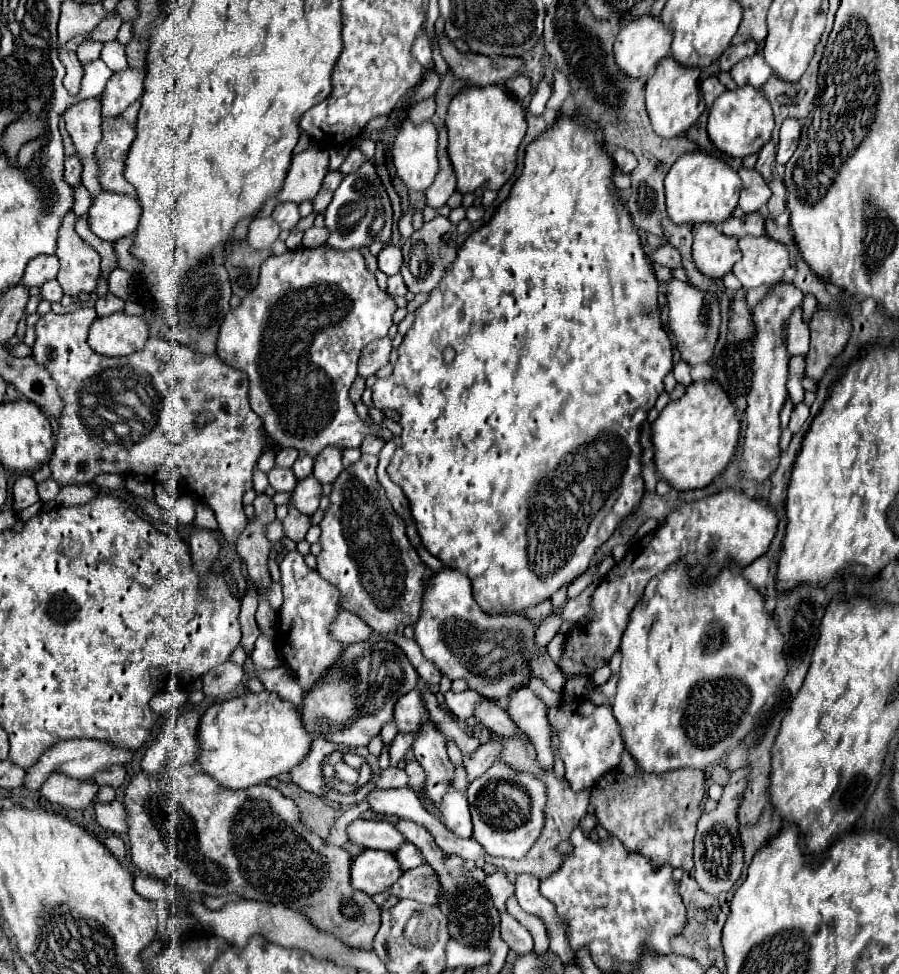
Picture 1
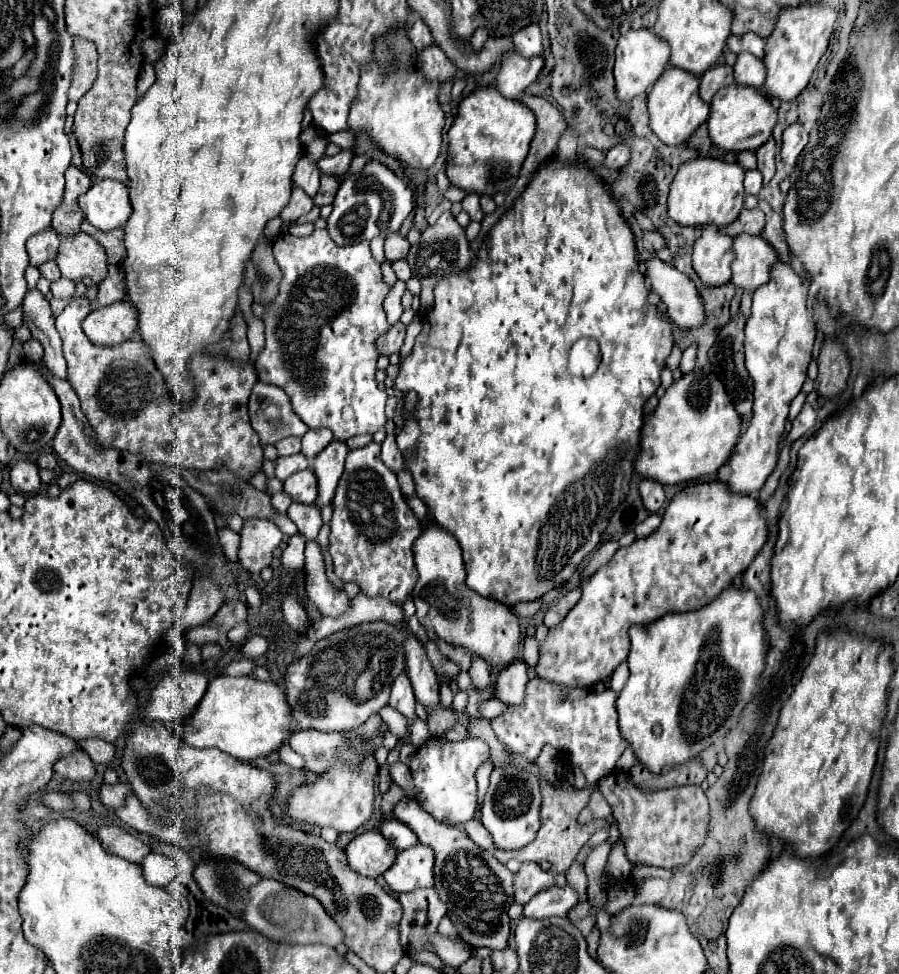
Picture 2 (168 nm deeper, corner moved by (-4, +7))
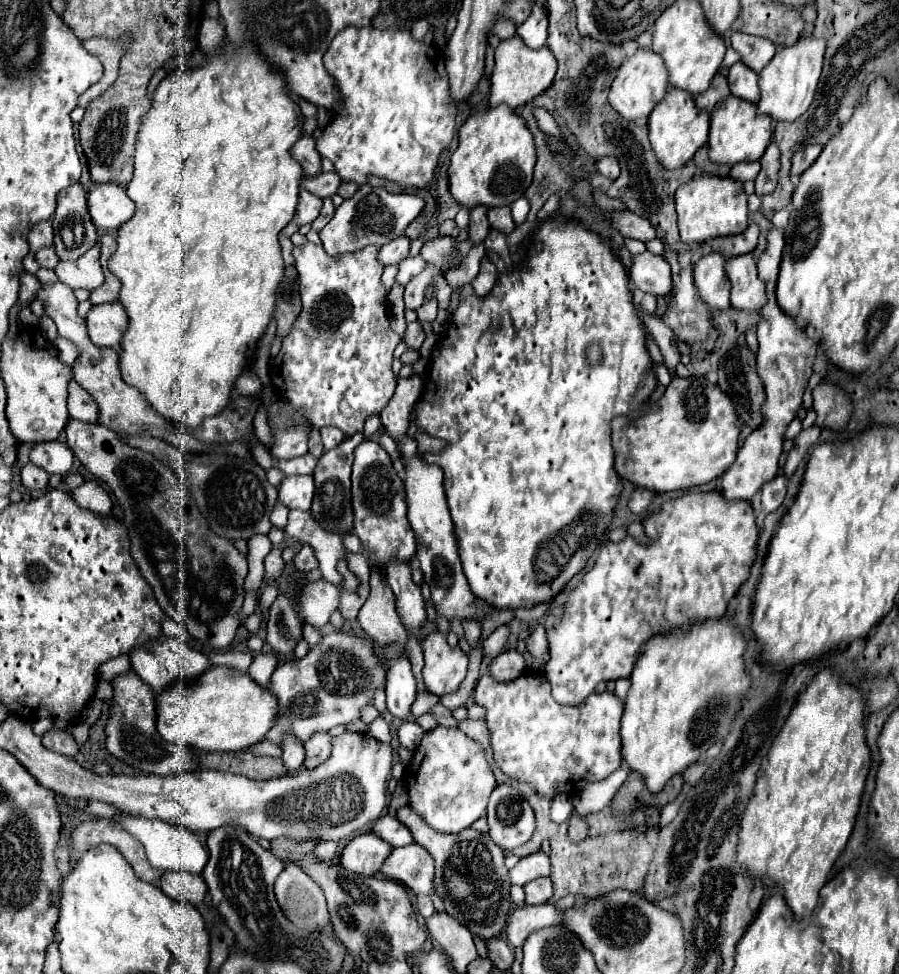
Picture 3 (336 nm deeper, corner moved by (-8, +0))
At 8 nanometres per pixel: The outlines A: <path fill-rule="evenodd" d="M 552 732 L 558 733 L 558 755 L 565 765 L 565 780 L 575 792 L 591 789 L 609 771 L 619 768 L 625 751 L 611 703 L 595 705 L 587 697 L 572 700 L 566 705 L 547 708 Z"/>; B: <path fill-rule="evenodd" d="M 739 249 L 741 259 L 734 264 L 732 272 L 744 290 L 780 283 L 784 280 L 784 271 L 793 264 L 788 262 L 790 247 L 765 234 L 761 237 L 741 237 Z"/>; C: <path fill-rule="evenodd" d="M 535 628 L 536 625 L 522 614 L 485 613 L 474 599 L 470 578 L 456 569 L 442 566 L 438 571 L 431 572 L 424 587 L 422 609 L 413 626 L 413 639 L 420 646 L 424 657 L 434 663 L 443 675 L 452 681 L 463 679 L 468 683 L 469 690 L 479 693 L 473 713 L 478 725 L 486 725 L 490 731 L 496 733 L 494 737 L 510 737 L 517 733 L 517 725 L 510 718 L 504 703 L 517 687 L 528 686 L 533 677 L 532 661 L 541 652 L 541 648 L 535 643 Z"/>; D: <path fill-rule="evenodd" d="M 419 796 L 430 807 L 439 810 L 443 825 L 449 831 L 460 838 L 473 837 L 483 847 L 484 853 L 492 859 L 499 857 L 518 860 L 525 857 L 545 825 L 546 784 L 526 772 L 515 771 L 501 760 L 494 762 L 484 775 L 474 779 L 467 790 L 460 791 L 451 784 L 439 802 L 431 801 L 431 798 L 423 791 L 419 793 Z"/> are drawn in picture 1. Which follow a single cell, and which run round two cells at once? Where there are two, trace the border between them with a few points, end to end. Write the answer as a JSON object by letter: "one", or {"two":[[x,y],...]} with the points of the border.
{"A":"one","B":"one","C":{"two":[[479,696],[485,695],[494,701],[503,703]]},"D":{"two":[[467,790],[466,796],[472,825],[471,836]]}}

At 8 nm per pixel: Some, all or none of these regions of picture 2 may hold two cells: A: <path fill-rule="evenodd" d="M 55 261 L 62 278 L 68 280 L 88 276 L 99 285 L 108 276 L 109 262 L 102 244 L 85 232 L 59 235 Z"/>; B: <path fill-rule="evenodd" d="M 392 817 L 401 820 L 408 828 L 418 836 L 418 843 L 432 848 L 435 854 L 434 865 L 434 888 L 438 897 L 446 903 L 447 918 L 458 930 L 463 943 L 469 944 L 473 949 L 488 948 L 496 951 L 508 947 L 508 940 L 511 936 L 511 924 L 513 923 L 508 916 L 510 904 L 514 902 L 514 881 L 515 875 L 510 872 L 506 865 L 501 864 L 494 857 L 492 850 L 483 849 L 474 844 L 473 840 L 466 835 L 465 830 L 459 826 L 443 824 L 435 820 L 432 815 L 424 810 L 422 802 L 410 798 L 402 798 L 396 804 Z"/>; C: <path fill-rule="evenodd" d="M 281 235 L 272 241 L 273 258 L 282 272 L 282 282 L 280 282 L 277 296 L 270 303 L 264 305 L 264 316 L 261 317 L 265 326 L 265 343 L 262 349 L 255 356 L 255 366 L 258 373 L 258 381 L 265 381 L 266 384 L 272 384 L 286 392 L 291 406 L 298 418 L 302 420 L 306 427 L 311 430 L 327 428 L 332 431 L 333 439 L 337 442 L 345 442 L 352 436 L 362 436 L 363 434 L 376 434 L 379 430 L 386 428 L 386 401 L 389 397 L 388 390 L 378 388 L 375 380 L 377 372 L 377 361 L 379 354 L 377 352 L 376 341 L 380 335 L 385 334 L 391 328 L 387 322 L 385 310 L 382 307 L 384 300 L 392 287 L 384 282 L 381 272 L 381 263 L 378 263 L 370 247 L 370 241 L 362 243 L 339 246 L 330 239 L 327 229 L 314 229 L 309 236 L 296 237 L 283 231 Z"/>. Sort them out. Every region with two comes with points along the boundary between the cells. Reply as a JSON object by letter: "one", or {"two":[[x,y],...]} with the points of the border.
{"A":"one","B":"one","C":"one"}

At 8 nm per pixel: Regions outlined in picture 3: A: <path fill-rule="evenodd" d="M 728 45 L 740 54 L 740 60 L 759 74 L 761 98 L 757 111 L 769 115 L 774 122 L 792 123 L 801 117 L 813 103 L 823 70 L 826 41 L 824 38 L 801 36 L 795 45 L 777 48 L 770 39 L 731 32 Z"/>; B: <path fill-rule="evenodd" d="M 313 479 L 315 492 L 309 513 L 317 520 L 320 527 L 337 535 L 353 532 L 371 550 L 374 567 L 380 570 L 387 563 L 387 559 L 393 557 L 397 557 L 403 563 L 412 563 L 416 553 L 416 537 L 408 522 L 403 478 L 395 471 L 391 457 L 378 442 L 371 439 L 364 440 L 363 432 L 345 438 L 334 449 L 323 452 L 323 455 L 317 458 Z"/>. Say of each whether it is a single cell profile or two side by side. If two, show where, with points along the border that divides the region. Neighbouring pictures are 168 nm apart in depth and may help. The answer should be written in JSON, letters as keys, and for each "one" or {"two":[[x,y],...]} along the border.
{"A":{"two":[[777,48],[773,57],[759,74]]},"B":{"two":[[363,440],[354,448],[352,453],[350,505],[354,517],[353,531]]}}

